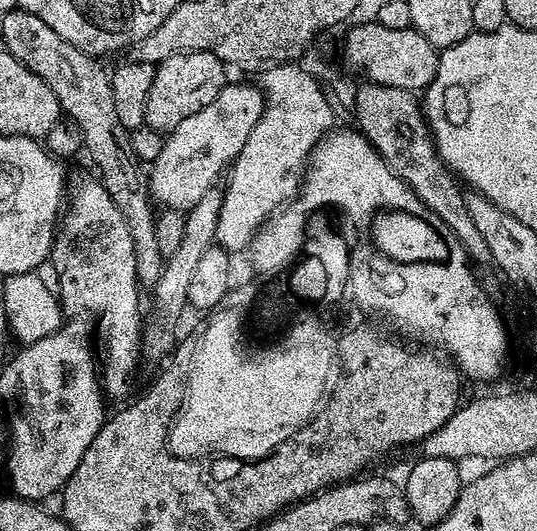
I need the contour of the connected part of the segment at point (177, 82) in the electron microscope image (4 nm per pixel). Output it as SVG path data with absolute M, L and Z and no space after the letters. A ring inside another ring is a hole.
M209 53L170 55L170 59L156 66L154 83L150 85L150 95L146 99L145 126L167 134L174 127L178 127L182 119L194 115L194 111L202 111L202 107L218 99L218 95L224 89L226 84L224 72L226 72L224 62Z

